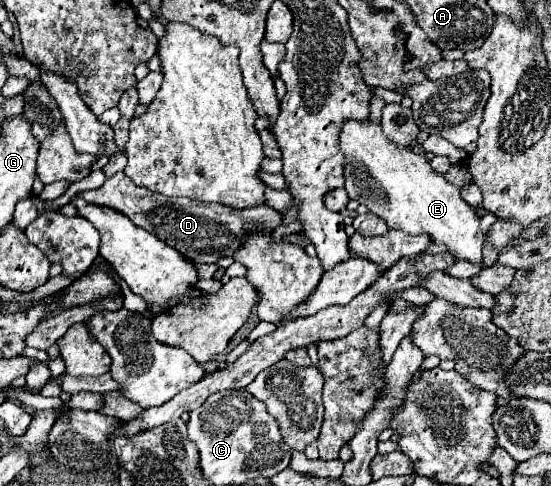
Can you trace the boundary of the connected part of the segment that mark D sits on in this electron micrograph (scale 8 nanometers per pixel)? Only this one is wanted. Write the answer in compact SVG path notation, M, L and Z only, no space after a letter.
M117 173L113 179L107 179L103 187L97 191L79 193L89 203L105 205L115 211L125 213L135 225L157 235L165 245L177 249L181 255L197 261L197 263L217 263L221 257L231 257L241 243L245 241L245 231L255 225L265 225L267 229L275 229L281 225L279 211L261 205L249 209L249 219L241 209L231 209L219 203L201 203L187 197L165 197L161 193L153 193L145 187L137 187L123 173Z

